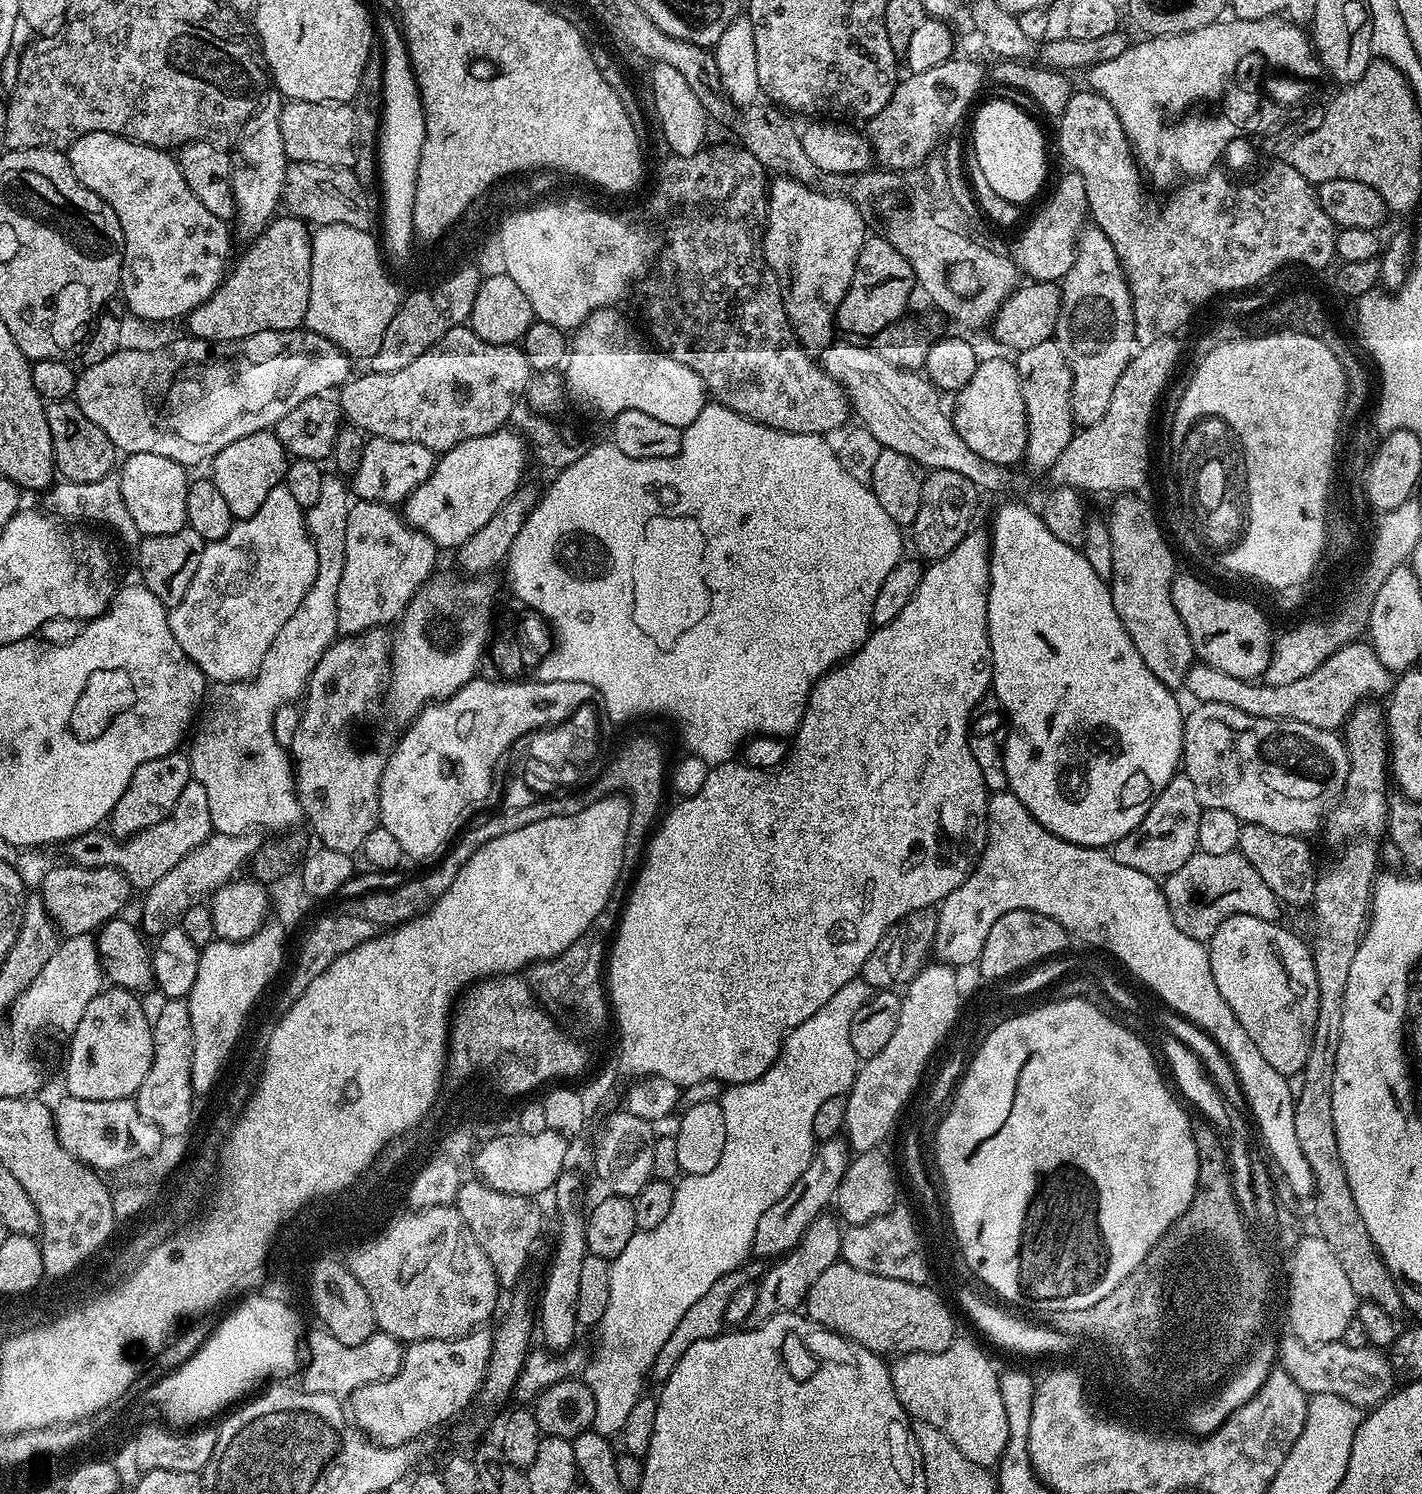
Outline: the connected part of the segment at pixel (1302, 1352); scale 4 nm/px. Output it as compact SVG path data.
M1295 1338L1281 1339L1278 1344L1278 1364L1298 1382L1298 1386L1312 1396L1338 1394L1356 1408L1371 1410L1392 1395L1394 1373L1391 1363L1379 1348L1355 1348L1343 1342L1334 1344L1303 1344Z

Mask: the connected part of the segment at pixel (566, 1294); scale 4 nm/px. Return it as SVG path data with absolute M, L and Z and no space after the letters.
M576 1208L560 1216L560 1233L552 1248L552 1265L544 1278L544 1290L540 1294L540 1316L538 1312L538 1332L544 1335L543 1347L557 1354L568 1351L577 1343L576 1331L581 1327L578 1322L578 1290L582 1262L589 1256L584 1226L586 1220Z

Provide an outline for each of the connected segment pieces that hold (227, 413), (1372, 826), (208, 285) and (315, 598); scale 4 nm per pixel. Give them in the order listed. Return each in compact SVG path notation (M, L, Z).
M303 327L294 330L262 330L262 334L254 334L250 338L242 338L241 340L228 340L224 344L195 338L183 339L176 340L173 344L164 344L161 348L121 347L120 351L115 352L110 358L97 364L87 365L83 369L85 372L81 371L77 375L74 393L77 406L82 410L82 414L86 414L86 418L90 418L90 422L94 422L94 426L98 426L106 433L106 438L110 438L110 442L114 442L114 446L121 453L162 454L162 458L174 458L174 462L185 466L200 464L203 460L204 463L211 461L212 457L216 456L222 449L230 446L230 442L238 442L238 438L246 438L246 434L275 429L276 424L282 422L282 418L286 418L286 414L290 414L296 409L298 402L306 402L306 398L323 396L339 389L354 372L352 369L353 361L337 344L322 338L322 334L309 332Z
M1365 702L1359 704L1356 709L1349 714L1347 720L1344 721L1344 727L1342 729L1342 739L1346 750L1348 751L1348 757L1350 758L1350 770L1348 771L1348 777L1346 778L1346 786L1344 787L1344 794L1337 800L1331 812L1328 813L1323 825L1322 825L1322 837L1324 836L1324 844L1328 848L1333 848L1336 851L1336 857L1329 862L1328 865L1323 865L1322 871L1319 873L1316 882L1316 893L1312 899L1310 908L1311 911L1316 911L1316 941L1311 941L1310 947L1312 949L1312 961L1314 962L1314 974L1318 978L1318 1022L1314 1022L1314 1038L1310 1042L1310 1054L1306 1054L1306 1066L1304 1067L1303 1074L1305 1076L1305 1085L1303 1087L1302 1094L1299 1094L1295 1098L1296 1105L1294 1106L1294 1134L1298 1134L1298 1146L1302 1146L1302 1154L1306 1158L1306 1162L1310 1164L1310 1170L1312 1171L1312 1182L1314 1185L1314 1201L1316 1200L1316 1228L1315 1231L1318 1235L1325 1240L1330 1246L1330 1250L1334 1250L1335 1256L1338 1258L1338 1262L1342 1266L1342 1271L1346 1273L1346 1278L1350 1281L1350 1290L1354 1290L1354 1294L1360 1300L1369 1300L1374 1302L1374 1306L1382 1306L1382 1310L1386 1310L1386 1314L1390 1314L1394 1318L1399 1317L1399 1312L1405 1311L1404 1303L1402 1302L1402 1294L1396 1286L1396 1281L1393 1280L1391 1274L1388 1273L1388 1268L1384 1265L1384 1259L1381 1258L1380 1252L1374 1246L1374 1242L1370 1238L1370 1230L1366 1230L1366 1222L1362 1222L1362 1214L1358 1214L1358 1206L1354 1206L1354 1194L1350 1194L1350 1182L1346 1182L1346 1170L1342 1166L1342 1158L1338 1154L1338 1138L1334 1134L1334 1066L1338 1066L1338 1042L1342 1042L1342 1010L1346 1003L1346 981L1350 978L1350 965L1354 962L1354 954L1358 954L1358 946L1360 945L1360 939L1364 937L1364 930L1368 927L1370 919L1370 909L1372 907L1372 886L1378 875L1378 869L1376 869L1376 855L1380 852L1380 836L1385 835L1388 827L1388 809L1390 807L1390 795L1388 796L1388 784L1390 788L1390 737L1386 731L1386 712L1383 707L1380 708L1376 702Z
M87 132L82 134L82 138L78 138L68 147L66 155L74 174L78 178L78 182L82 182L82 186L94 190L94 194L98 194L98 198L102 198L106 202L106 206L110 206L110 210L114 210L114 214L118 214L118 222L124 231L124 261L120 271L118 292L121 297L124 295L125 306L138 319L176 320L179 316L180 319L187 317L188 313L193 312L198 306L202 306L220 289L220 285L224 283L226 273L229 271L230 261L233 259L233 233L230 231L229 225L222 218L210 214L210 210L206 210L206 206L202 206L198 194L194 194L194 190L190 190L190 186L186 186L186 178L182 174L177 157L171 151L152 148L148 144L139 144L136 140L127 140L124 136L115 136L109 132Z
M325 475L322 498L318 498L306 512L308 532L318 550L320 573L298 610L294 610L286 626L282 626L276 635L270 650L266 650L255 676L233 684L213 683L203 701L191 737L190 759L192 779L206 789L212 827L216 832L231 836L242 836L260 828L280 832L291 824L301 823L294 761L289 749L276 741L272 719L279 708L303 697L312 671L332 641L337 639L338 582L342 582L342 566L346 558L346 518L353 503L349 485L339 475Z

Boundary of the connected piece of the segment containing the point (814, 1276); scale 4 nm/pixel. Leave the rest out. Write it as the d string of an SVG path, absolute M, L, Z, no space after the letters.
M825 1214L810 1222L804 1235L800 1237L800 1243L791 1252L779 1257L769 1272L767 1269L761 1275L758 1281L758 1302L754 1302L754 1310L748 1319L749 1325L762 1325L780 1312L797 1311L807 1301L810 1286L814 1286L822 1270L841 1259L842 1224L835 1215L831 1215Z

